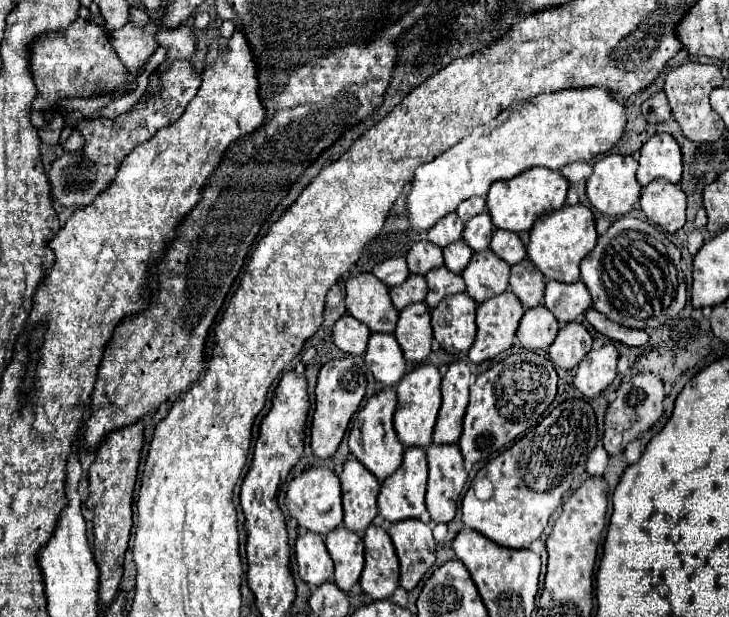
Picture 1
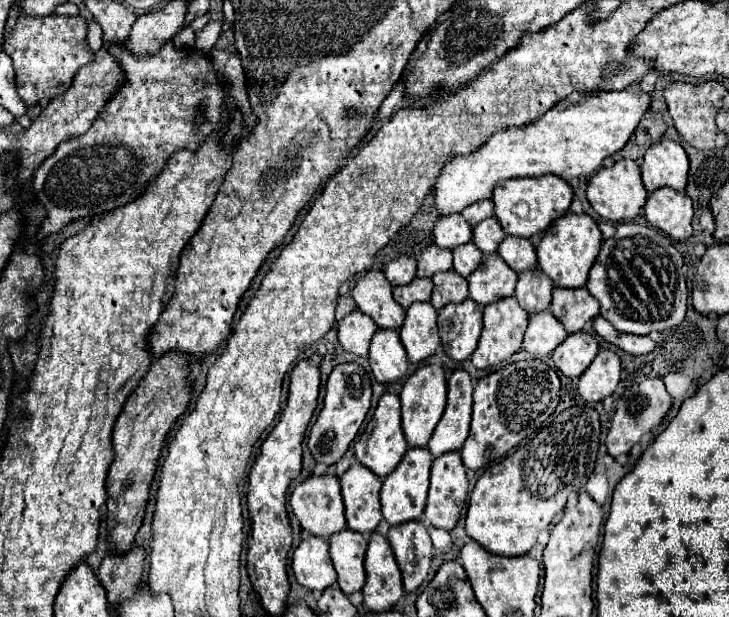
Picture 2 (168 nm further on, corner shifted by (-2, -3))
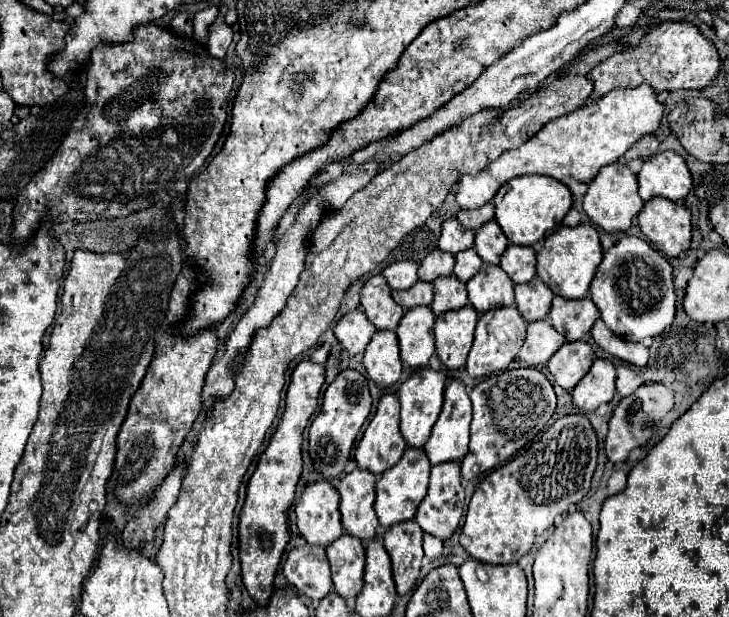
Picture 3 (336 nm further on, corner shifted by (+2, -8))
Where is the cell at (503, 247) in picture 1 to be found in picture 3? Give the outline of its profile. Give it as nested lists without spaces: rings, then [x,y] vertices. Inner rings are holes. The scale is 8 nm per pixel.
[[[508,245],[500,259],[500,267],[514,283],[528,283],[536,275],[536,253],[532,247]]]

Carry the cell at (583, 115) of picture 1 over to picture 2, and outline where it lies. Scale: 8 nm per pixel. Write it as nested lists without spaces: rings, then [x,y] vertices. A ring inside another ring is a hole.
[[[632,84],[622,92],[574,92],[552,106],[540,120],[524,124],[524,128],[494,132],[486,144],[476,148],[476,152],[448,160],[432,190],[436,210],[440,216],[458,214],[478,200],[492,198],[494,186],[508,178],[540,174],[556,174],[564,180],[570,176],[588,178],[600,168],[606,156],[612,156],[626,146],[648,106],[650,96],[638,84]]]

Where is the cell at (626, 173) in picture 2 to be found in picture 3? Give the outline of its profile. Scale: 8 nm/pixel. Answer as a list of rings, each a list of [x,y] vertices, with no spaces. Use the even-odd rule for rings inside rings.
[[[608,163],[600,173],[590,181],[590,187],[584,195],[584,211],[592,223],[602,227],[608,233],[626,231],[632,225],[632,219],[642,211],[642,197],[638,195],[638,181],[632,169],[626,163]]]

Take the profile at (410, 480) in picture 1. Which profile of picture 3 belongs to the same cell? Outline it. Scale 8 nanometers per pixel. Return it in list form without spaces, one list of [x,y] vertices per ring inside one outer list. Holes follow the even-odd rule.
[[[408,447],[402,459],[380,475],[376,483],[374,509],[382,527],[390,527],[394,523],[408,521],[414,517],[420,501],[426,497],[426,491],[428,491],[428,475],[430,475],[430,461],[424,449],[414,449],[414,447]]]

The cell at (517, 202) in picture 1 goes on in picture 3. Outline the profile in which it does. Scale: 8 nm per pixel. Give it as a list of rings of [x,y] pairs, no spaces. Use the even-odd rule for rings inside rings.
[[[524,175],[524,177],[514,177],[514,179],[506,181],[498,189],[498,193],[494,197],[494,205],[496,205],[494,219],[502,227],[508,241],[516,243],[516,245],[534,245],[542,237],[546,237],[550,231],[554,231],[562,225],[564,215],[572,207],[572,193],[564,183],[560,183],[552,177]]]

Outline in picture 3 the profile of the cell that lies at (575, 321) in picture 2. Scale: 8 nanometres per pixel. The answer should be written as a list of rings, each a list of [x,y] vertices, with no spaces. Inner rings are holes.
[[[554,297],[552,309],[548,313],[550,323],[566,337],[566,341],[580,341],[584,339],[594,321],[600,317],[596,305],[590,299],[564,299]]]

